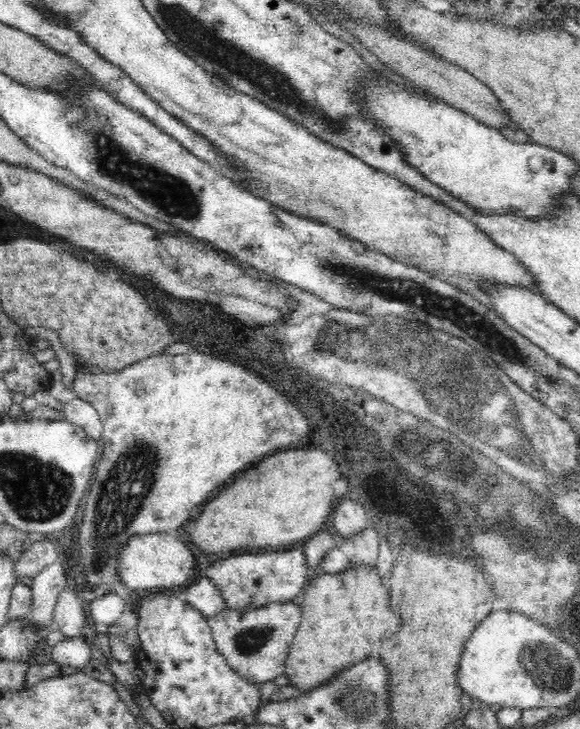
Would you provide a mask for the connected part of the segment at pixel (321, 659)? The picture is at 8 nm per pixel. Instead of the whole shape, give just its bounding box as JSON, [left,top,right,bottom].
[285,564,400,694]

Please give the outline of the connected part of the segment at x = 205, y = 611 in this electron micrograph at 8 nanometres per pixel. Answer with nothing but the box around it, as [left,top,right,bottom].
[183,578,226,618]

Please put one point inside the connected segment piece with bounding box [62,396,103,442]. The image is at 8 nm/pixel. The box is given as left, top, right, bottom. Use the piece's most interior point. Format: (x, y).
(77, 411)

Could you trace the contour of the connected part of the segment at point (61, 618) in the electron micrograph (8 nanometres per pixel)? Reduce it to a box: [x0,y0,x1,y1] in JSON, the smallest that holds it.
[53,587,86,639]

